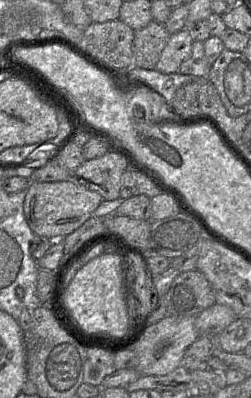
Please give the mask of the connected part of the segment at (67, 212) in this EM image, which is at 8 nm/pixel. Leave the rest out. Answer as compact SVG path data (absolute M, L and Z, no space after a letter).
M70 180L30 182L26 188L23 209L27 223L35 235L57 240L71 234L91 218L102 201L103 198L97 192Z

